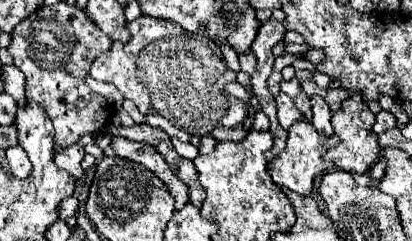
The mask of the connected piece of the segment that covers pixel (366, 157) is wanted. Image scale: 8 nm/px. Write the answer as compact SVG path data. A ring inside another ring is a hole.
M359 95L345 99L341 109L333 113L331 123L335 129L335 135L339 135L339 139L341 139L341 145L337 145L335 149L329 151L331 161L347 173L367 173L379 161L379 151L381 151L381 147L377 143L377 133L373 133L375 115L369 111L367 103Z

